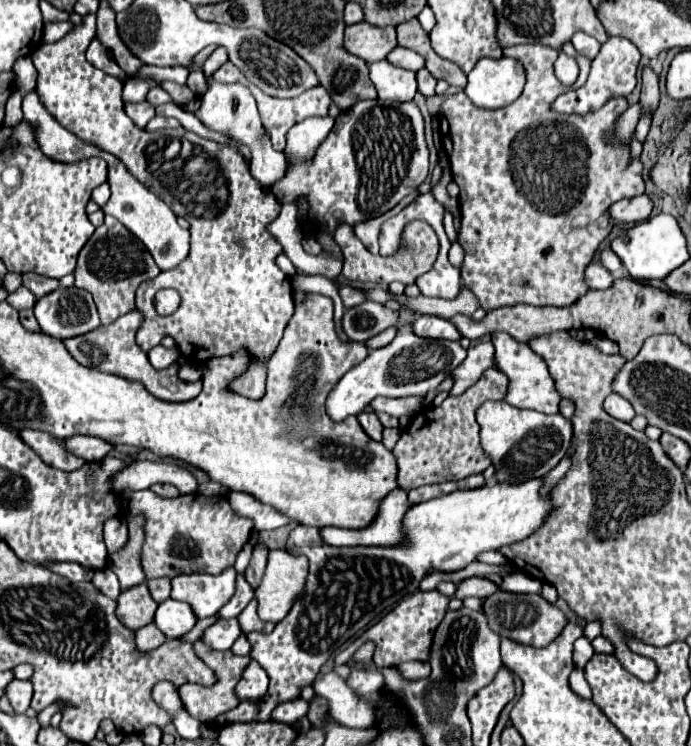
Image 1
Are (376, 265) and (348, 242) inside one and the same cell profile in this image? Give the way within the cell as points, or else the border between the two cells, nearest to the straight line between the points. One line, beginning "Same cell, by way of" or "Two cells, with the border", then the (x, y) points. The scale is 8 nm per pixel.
Same cell, by way of (360, 254)

